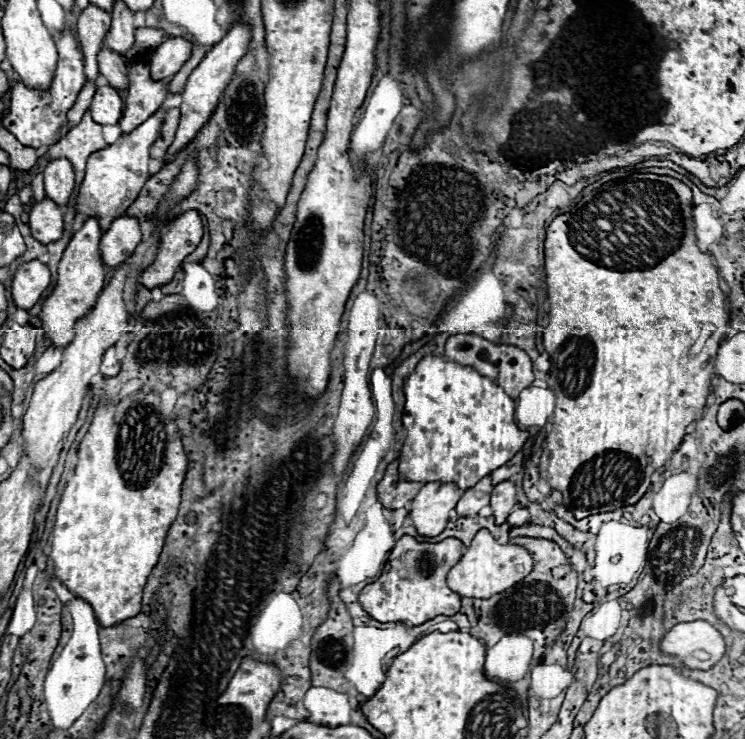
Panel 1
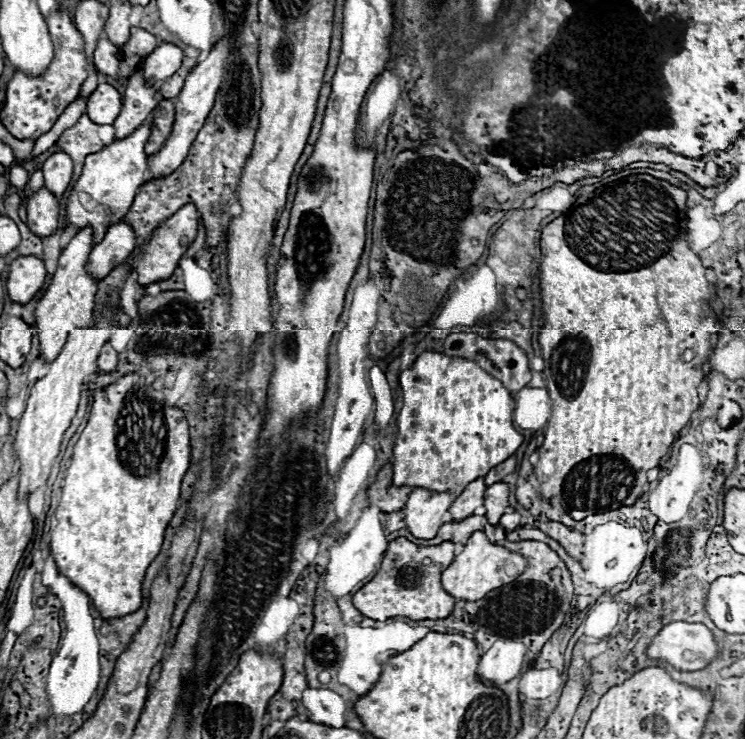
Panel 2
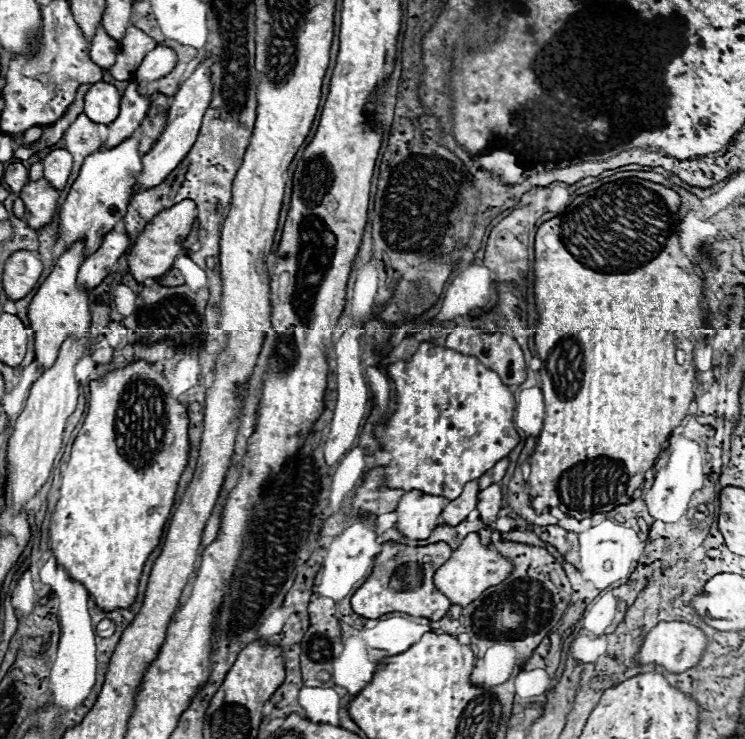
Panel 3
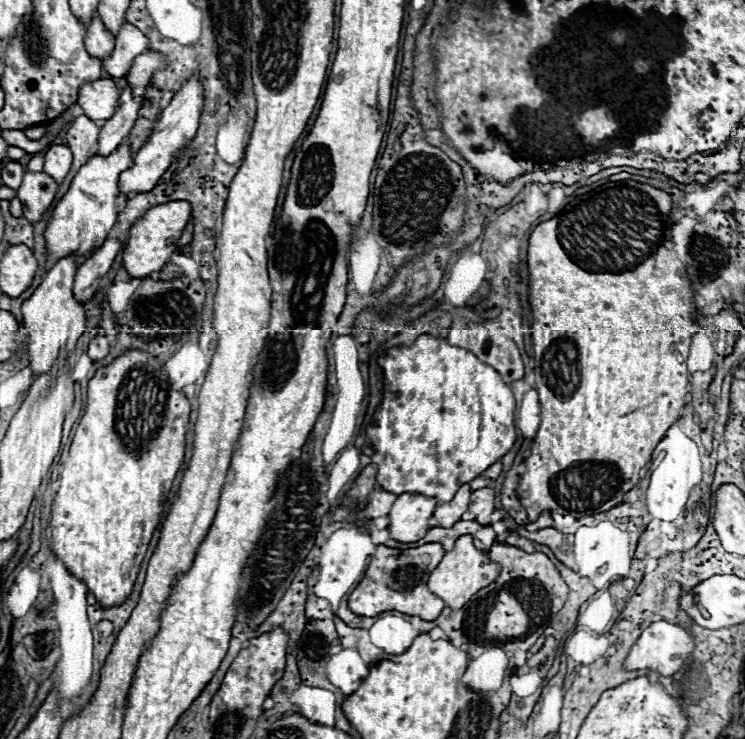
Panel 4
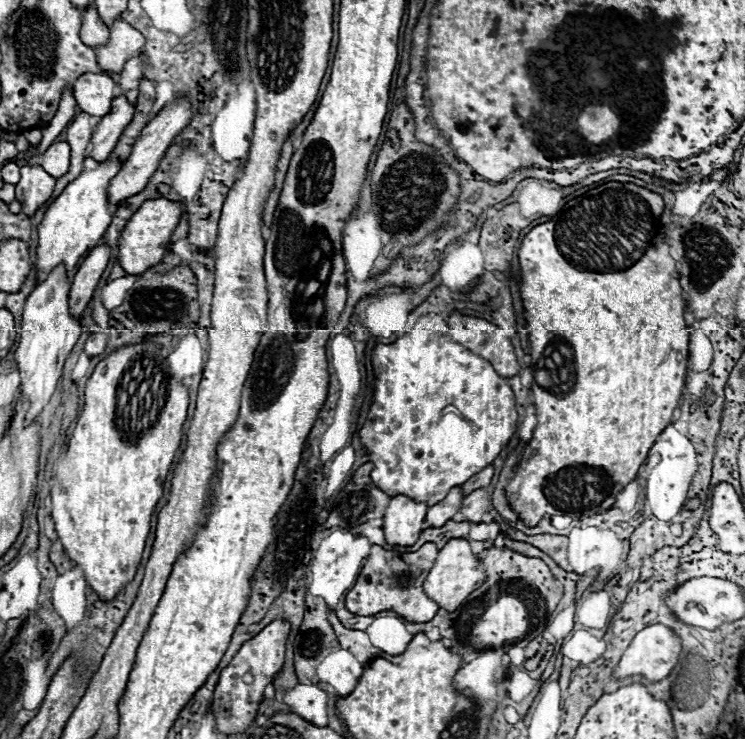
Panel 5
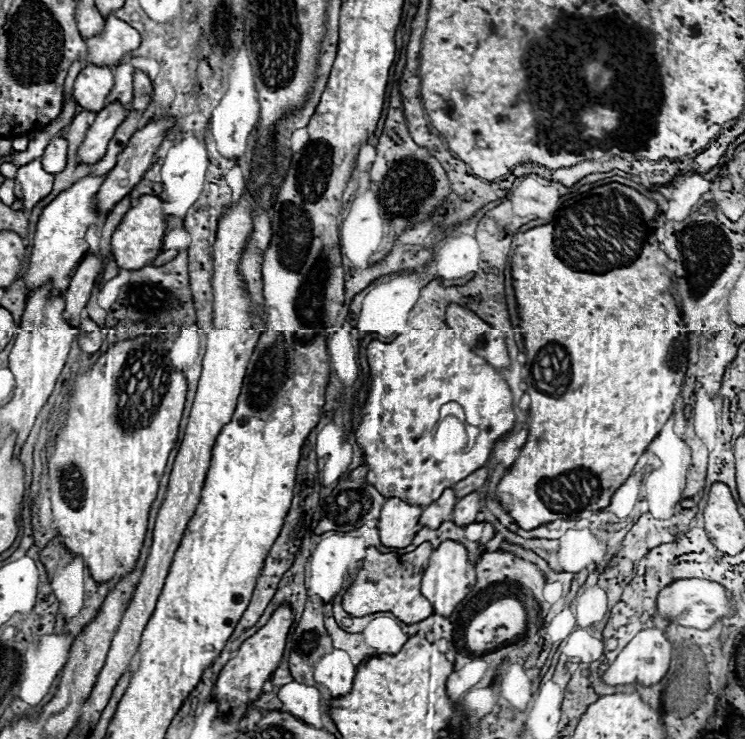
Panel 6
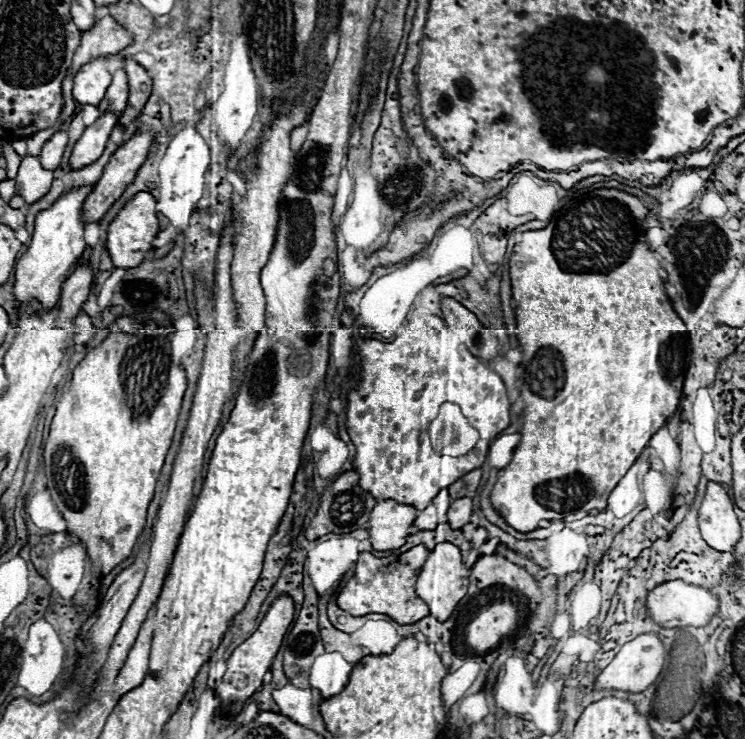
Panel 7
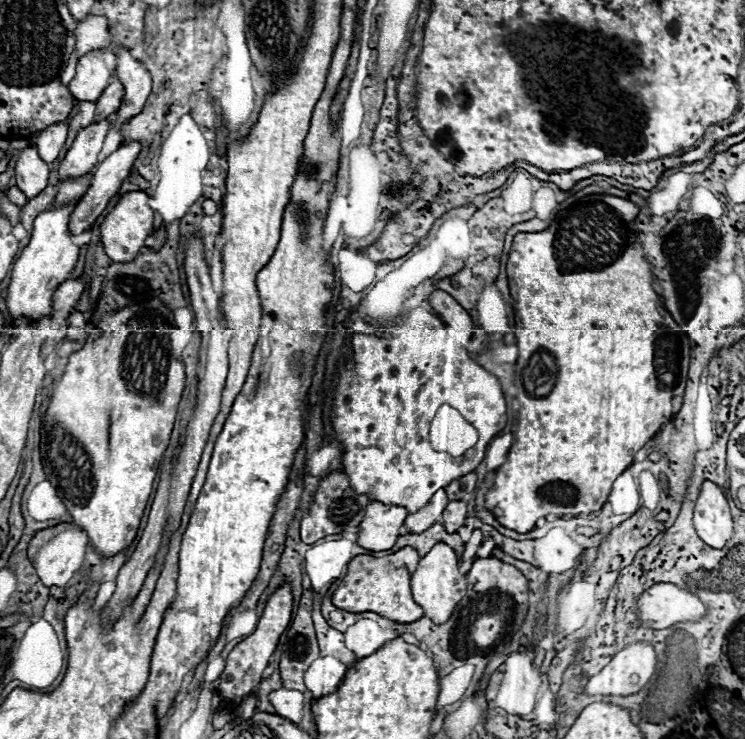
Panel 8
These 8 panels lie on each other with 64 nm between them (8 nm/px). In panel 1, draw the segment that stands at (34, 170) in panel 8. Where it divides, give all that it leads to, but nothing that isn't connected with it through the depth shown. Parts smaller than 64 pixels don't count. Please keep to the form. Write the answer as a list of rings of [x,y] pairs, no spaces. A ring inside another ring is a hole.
[[[44,198],[40,202],[32,202],[30,220],[28,226],[32,230],[32,236],[40,240],[42,244],[50,244],[62,236],[62,210],[56,202],[50,198]]]

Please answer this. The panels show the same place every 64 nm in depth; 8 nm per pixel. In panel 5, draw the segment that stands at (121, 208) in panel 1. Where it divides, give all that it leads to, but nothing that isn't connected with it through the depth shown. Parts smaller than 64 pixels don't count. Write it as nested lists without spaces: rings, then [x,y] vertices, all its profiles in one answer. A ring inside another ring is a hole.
[[[120,160],[116,162],[100,162],[98,168],[82,172],[74,182],[70,182],[64,192],[48,206],[40,226],[38,226],[38,246],[36,246],[36,276],[38,282],[46,274],[50,274],[56,266],[64,264],[68,280],[74,278],[74,272],[78,270],[78,264],[86,258],[88,250],[92,250],[96,244],[100,244],[114,212],[108,206],[106,200],[106,186],[120,170]]]

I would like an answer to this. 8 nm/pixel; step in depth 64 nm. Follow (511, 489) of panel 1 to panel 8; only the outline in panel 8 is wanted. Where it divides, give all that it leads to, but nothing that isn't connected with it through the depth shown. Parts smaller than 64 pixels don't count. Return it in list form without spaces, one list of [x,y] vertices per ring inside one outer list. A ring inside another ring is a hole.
[[[454,500],[448,502],[444,512],[442,512],[442,526],[446,532],[456,532],[466,520],[466,502],[464,500]]]

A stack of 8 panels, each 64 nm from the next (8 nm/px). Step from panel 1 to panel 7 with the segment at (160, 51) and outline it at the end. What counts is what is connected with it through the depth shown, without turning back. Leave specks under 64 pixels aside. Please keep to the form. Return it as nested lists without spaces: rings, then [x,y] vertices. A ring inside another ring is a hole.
[[[116,70],[112,84],[106,90],[106,96],[98,104],[98,110],[100,112],[120,112],[120,110],[126,108],[126,102],[128,102],[126,74],[124,74],[124,70]]]

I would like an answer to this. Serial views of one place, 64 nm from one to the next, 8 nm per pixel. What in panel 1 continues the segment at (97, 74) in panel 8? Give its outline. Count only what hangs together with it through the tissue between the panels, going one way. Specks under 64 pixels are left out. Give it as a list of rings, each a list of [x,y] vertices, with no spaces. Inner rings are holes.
[[[98,86],[90,104],[90,114],[98,124],[116,124],[122,116],[122,98],[112,86]]]

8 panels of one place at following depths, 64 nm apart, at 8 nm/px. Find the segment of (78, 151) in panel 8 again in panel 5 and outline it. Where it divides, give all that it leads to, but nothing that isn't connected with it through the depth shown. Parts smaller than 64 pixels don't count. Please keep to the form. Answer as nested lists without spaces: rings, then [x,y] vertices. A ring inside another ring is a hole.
[[[124,96],[114,98],[110,112],[100,118],[100,122],[96,124],[96,130],[92,132],[92,138],[90,138],[92,150],[88,152],[88,156],[94,158],[96,162],[104,162],[112,152],[114,144],[118,142],[122,130],[132,120],[134,112],[136,112],[134,106]]]

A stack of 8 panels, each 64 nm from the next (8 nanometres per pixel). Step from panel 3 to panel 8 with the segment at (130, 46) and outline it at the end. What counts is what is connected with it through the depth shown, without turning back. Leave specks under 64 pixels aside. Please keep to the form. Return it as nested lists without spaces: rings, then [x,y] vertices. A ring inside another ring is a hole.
[[[86,16],[82,22],[76,24],[76,48],[78,56],[94,50],[94,48],[108,48],[112,44],[108,34],[108,22],[104,16]]]

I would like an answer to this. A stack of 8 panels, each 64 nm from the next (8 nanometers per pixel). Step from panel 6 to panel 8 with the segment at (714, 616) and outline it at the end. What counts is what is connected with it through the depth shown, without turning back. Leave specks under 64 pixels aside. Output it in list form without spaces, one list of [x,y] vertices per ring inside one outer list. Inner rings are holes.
[[[654,584],[636,598],[636,616],[646,628],[670,628],[676,622],[698,620],[706,612],[692,592],[674,584]]]

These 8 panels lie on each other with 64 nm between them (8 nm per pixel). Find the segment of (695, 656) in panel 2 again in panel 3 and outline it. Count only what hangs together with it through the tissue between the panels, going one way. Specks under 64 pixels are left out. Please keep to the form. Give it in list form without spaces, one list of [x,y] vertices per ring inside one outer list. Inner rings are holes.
[[[658,622],[644,638],[642,646],[638,648],[638,654],[634,658],[636,664],[656,664],[662,666],[666,672],[680,674],[688,668],[694,668],[700,662],[700,656],[706,648],[706,636],[700,628],[684,622]]]

